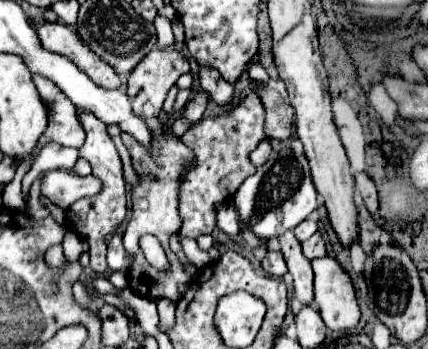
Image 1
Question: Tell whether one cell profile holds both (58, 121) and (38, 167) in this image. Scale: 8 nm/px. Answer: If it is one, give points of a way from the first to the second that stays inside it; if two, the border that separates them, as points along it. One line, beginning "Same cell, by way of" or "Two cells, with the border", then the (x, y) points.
Two cells, with the border (33, 157), (36, 157), (45, 144), (51, 141), (62, 145), (64, 148), (79, 150)

